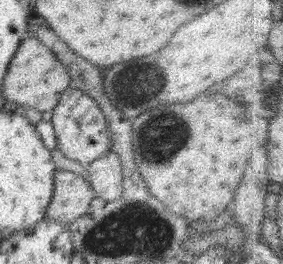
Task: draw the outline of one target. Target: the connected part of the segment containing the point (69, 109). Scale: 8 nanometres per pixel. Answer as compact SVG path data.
M69 86L61 93L57 105L51 111L57 149L60 149L67 159L74 159L86 166L111 148L111 133L107 120L96 101L84 91Z

